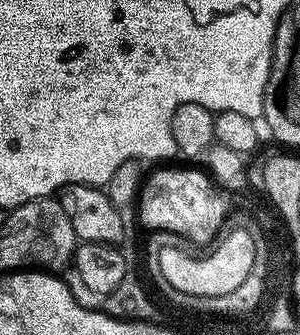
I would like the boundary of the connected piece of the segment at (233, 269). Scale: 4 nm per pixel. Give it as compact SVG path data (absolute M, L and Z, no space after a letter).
M245 229L229 230L208 249L212 249L208 254L186 254L182 245L161 248L157 252L161 275L177 292L188 293L189 296L213 297L233 292L253 268L254 246L252 237Z

